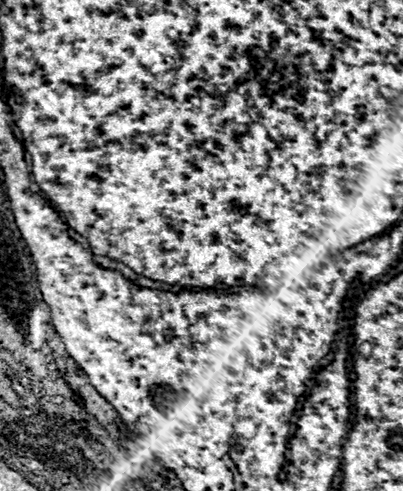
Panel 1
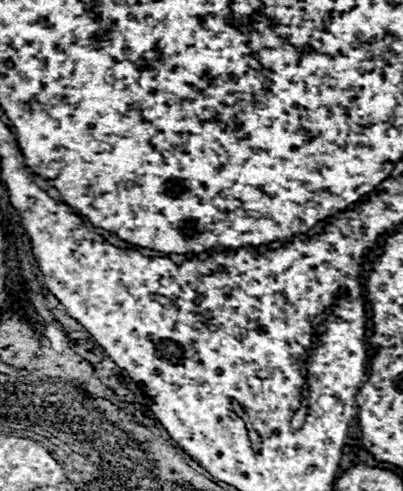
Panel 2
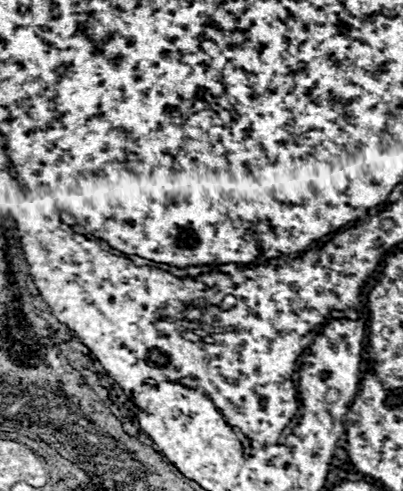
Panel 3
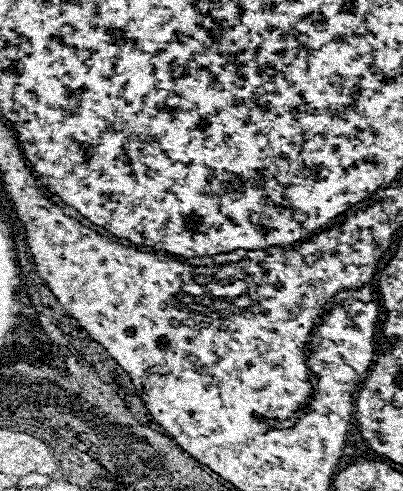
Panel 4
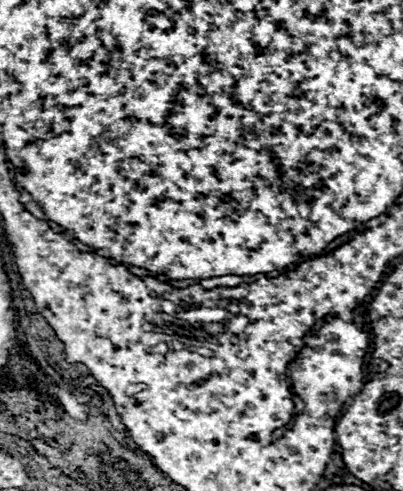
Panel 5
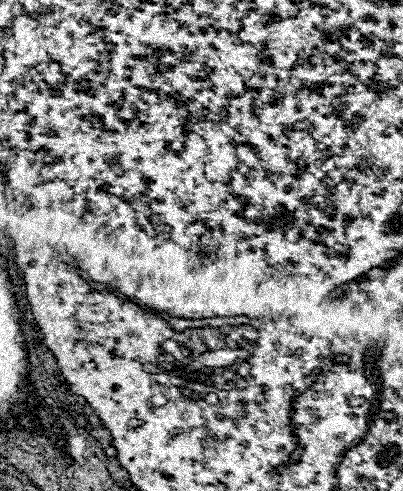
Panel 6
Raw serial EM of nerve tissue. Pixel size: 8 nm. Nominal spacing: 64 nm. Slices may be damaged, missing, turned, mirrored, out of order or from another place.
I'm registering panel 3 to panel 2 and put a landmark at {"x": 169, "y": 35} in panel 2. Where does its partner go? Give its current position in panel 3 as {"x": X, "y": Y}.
{"x": 163, "y": 44}

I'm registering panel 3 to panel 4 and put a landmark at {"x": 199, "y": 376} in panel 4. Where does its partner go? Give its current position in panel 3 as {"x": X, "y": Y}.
{"x": 187, "y": 393}

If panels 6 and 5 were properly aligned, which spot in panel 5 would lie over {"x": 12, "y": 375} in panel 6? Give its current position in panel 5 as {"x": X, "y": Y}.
{"x": 8, "y": 349}

